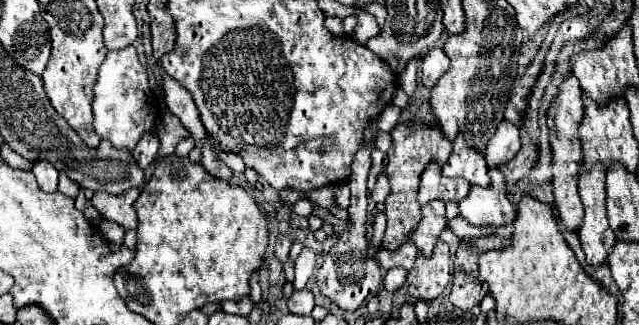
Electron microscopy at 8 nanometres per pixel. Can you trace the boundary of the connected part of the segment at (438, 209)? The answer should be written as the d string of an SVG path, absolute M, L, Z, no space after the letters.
M433 200L433 202L421 206L421 222L417 224L415 232L411 234L411 242L425 256L431 256L445 222L447 222L445 204L441 200Z

